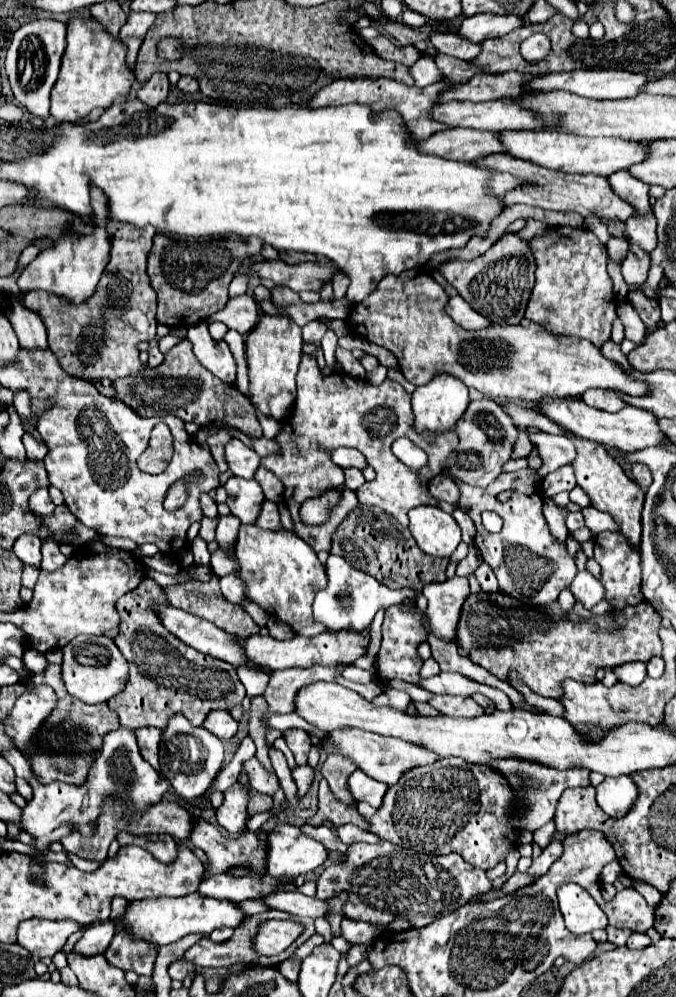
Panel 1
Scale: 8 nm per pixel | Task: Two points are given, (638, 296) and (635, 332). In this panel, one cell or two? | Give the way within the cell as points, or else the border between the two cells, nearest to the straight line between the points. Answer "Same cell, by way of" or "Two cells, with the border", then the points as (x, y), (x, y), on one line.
Two cells, with the border (627, 301), (632, 305), (632, 308), (634, 308), (634, 310), (638, 313), (638, 316), (640, 316), (642, 322), (646, 325), (646, 328), (648, 330)

